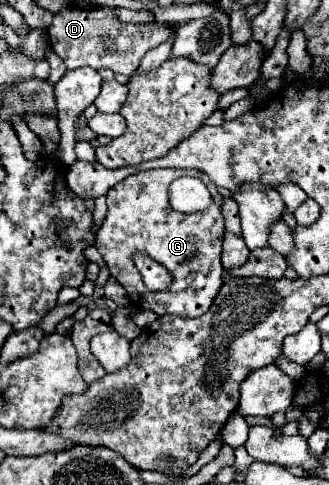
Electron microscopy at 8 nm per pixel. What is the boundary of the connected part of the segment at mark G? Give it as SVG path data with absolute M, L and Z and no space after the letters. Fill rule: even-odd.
M154 169L142 171L126 177L108 191L108 213L104 225L96 231L96 249L102 253L110 275L128 291L132 305L138 309L150 309L156 315L180 315L180 317L200 317L204 315L214 297L222 287L224 267L220 263L222 253L222 233L224 219L220 213L222 195L216 185L198 169ZM176 177L198 177L214 195L214 201L208 209L194 215L184 215L174 211L166 201L166 187ZM136 251L148 253L152 259L162 263L172 273L172 285L164 291L150 291L142 283L142 277L136 275L132 255Z

